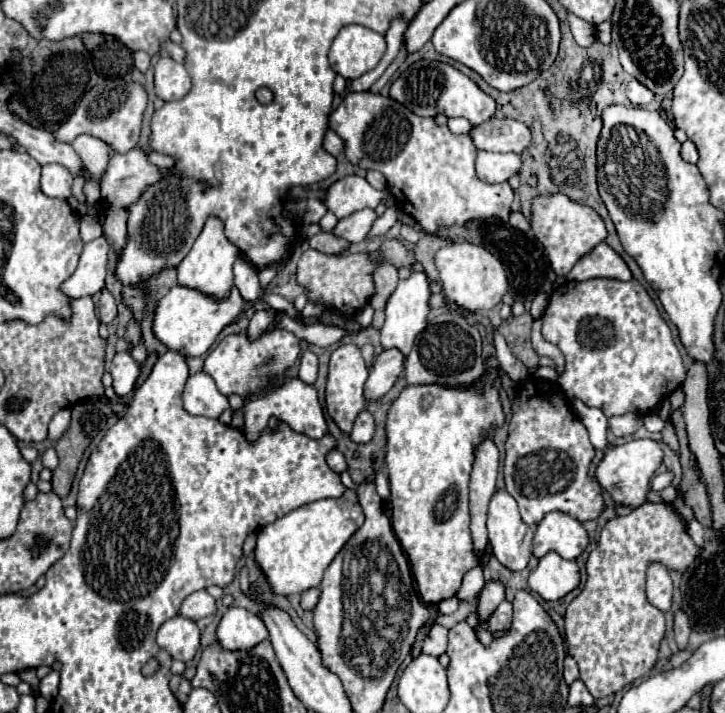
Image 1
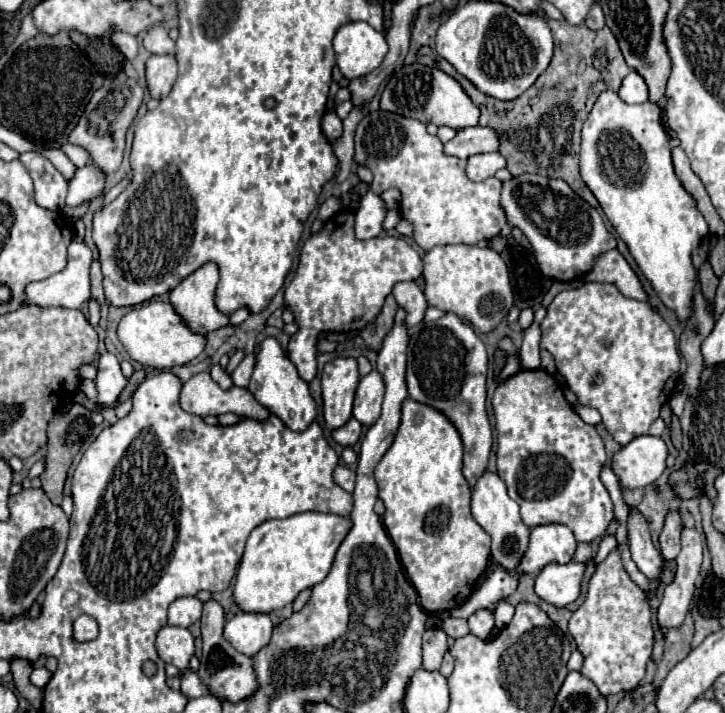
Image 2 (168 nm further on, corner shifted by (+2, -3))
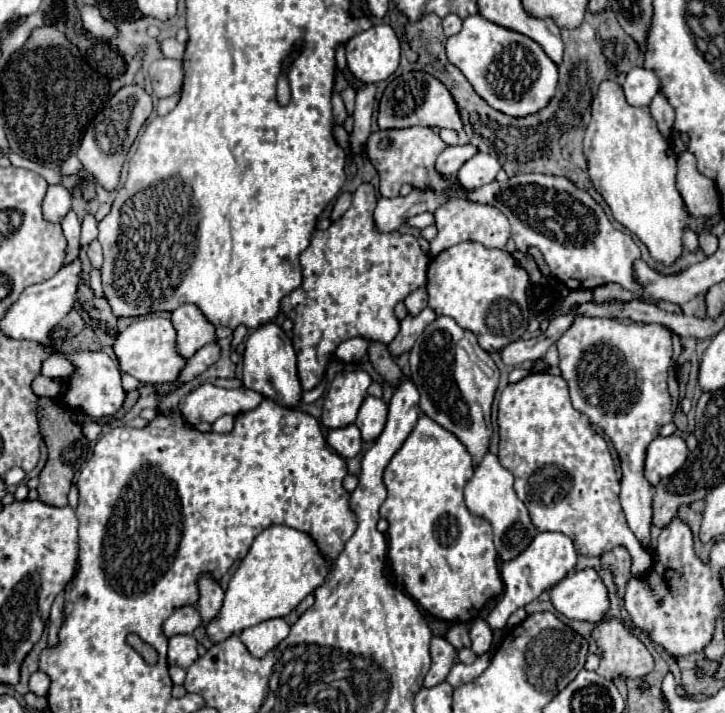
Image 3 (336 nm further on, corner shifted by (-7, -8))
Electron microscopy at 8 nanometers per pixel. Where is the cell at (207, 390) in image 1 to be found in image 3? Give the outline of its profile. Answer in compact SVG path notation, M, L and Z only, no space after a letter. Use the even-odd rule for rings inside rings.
M204 383L194 389L182 403L182 417L190 423L214 423L222 415L238 415L254 409L262 401L262 395L250 389L222 389L212 383Z

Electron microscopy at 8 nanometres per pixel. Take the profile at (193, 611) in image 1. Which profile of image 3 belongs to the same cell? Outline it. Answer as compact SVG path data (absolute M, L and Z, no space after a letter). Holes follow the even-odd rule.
M184 605L180 609L174 609L174 613L162 623L162 631L166 637L174 637L178 633L192 633L200 623L202 619L198 609Z

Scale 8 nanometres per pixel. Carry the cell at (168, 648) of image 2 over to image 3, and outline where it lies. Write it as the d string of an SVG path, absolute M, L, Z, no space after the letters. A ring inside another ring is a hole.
M174 635L168 641L168 665L178 665L182 669L188 669L196 659L198 643L192 635Z

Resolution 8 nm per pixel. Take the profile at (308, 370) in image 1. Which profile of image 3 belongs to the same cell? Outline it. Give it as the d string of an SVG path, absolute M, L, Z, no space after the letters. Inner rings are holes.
M362 183L354 191L350 209L338 221L334 221L326 231L312 233L308 249L300 255L304 281L280 303L282 313L294 321L292 345L298 357L298 379L300 379L302 391L310 391L322 381L326 365L342 341L350 337L362 337L368 341L390 343L400 331L400 323L394 317L394 305L398 301L404 301L414 289L420 289L426 285L428 257L420 249L418 239L414 235L402 235L398 231L382 233L372 219L376 201L378 197L376 197L374 187L370 183Z

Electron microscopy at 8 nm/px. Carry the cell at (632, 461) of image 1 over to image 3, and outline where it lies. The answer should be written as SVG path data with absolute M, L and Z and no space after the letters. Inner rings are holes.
M656 437L648 445L646 453L646 479L650 481L650 485L656 485L660 479L670 477L674 471L678 471L686 459L688 447L682 437Z

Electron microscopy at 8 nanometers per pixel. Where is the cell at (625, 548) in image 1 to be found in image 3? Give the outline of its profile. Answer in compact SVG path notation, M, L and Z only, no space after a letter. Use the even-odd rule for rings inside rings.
M616 619L598 623L594 629L594 639L604 653L598 667L598 673L602 677L644 679L652 671L654 667L652 655Z

